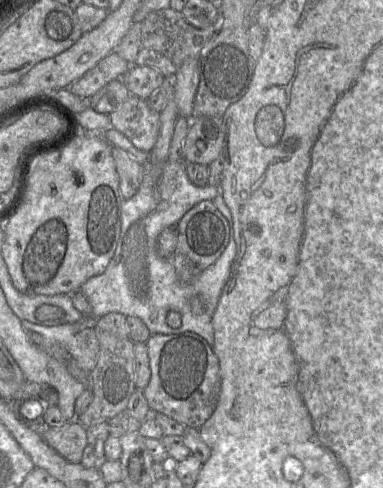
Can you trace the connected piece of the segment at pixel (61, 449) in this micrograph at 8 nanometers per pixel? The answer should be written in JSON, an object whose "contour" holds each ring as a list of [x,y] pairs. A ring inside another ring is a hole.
{"contour":[[[77,418],[61,427],[46,427],[40,433],[43,440],[65,460],[80,464],[88,441],[86,428]]]}

